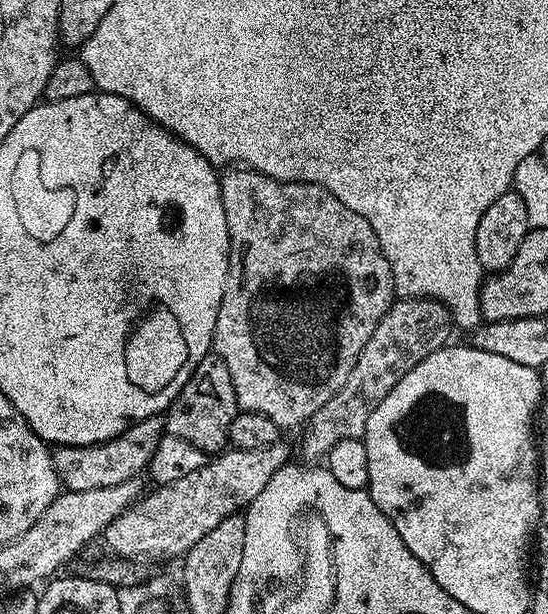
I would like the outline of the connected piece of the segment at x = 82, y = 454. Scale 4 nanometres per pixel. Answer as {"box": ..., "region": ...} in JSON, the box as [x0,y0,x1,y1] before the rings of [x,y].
{"box":[51,414,166,491],"region":[[[159,414],[131,424],[111,441],[78,447],[54,446],[51,454],[62,488],[71,491],[103,489],[111,485],[123,485],[123,481],[138,478],[148,468],[151,457],[155,457],[155,449],[159,449],[159,441],[166,434],[165,416]]]}

